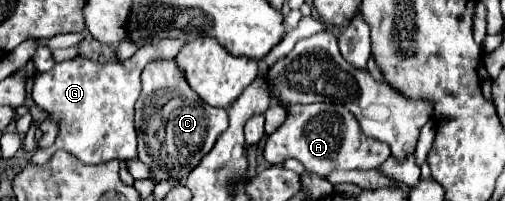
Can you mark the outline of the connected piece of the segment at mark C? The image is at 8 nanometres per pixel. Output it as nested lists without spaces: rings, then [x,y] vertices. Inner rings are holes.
[[[173,60],[151,62],[141,74],[141,84],[143,84],[143,90],[135,104],[135,130],[139,138],[139,160],[143,160],[149,166],[151,178],[155,182],[161,182],[167,178],[183,180],[201,162],[201,158],[211,150],[217,136],[227,128],[227,112],[223,108],[213,108],[205,104],[187,86],[183,72],[175,66]]]

